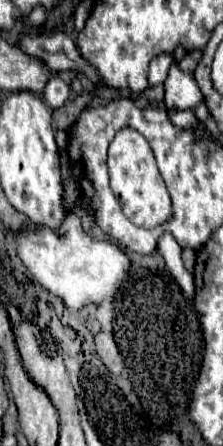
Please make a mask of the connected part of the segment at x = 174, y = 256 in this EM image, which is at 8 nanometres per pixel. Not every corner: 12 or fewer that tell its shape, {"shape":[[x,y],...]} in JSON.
{"shape":[[165,232],[157,244],[167,270],[187,298],[195,294],[193,274],[181,260],[181,246]]}

